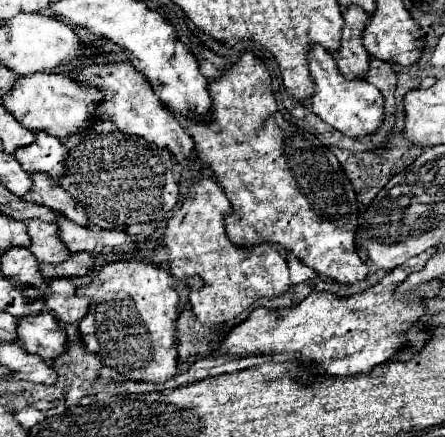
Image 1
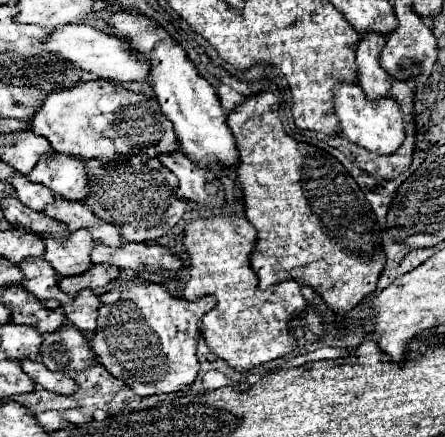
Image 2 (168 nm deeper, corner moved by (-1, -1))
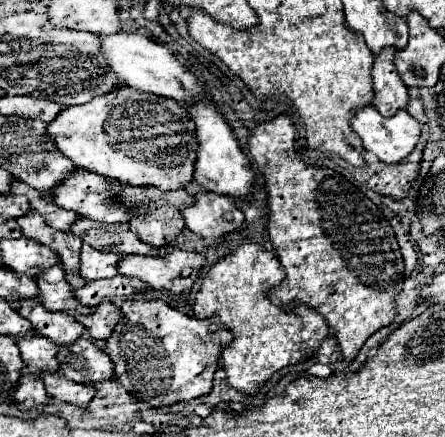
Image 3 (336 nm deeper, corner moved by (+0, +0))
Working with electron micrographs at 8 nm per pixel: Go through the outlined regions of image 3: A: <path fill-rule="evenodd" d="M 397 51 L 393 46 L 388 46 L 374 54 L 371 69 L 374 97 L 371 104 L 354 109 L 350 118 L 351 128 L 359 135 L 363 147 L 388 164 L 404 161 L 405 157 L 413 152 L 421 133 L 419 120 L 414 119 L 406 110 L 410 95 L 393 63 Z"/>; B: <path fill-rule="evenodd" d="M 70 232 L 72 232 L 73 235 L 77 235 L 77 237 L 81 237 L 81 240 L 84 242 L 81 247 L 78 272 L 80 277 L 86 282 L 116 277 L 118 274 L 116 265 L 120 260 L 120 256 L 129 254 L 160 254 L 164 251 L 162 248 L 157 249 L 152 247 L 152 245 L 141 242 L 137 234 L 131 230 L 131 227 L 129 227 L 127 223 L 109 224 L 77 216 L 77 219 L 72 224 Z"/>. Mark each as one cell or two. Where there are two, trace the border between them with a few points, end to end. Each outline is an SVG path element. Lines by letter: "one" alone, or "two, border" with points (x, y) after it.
A: two, border (369, 104), (385, 116), (391, 116), (401, 108), (405, 109)
B: two, border (84, 243), (90, 244), (104, 252), (115, 252), (120, 255)

